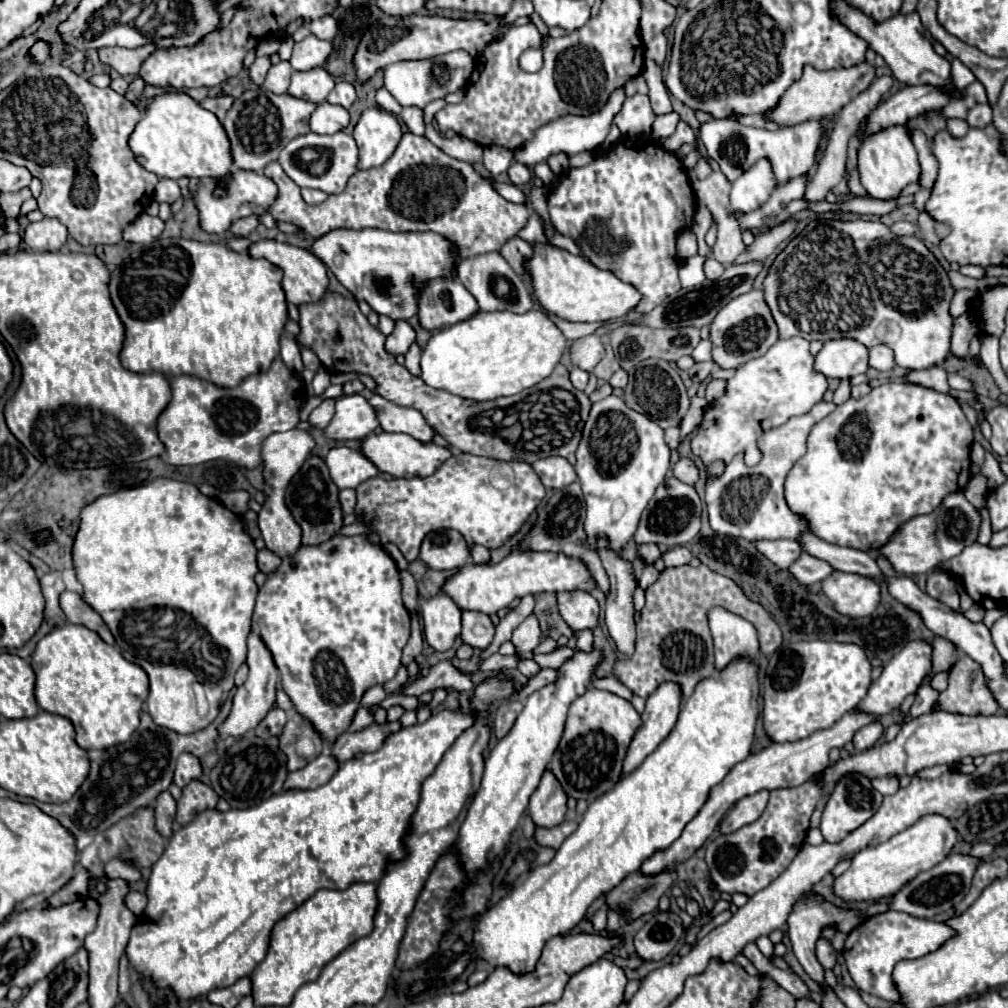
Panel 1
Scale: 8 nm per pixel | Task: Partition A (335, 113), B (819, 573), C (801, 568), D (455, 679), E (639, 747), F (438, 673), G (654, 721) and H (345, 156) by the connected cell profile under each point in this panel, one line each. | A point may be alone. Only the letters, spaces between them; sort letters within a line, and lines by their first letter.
A
B C
D F
E G
H

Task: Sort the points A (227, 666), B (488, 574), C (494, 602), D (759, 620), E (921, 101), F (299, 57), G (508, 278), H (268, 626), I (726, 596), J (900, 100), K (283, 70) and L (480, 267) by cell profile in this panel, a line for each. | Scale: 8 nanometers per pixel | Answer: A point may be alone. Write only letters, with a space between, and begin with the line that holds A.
A
B C
D I
E J
F
G L
H
K

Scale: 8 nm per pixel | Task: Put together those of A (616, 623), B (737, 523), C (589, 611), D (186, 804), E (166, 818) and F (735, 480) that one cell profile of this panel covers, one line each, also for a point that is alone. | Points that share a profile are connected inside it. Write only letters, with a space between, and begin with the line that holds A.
A
B F
C
D
E

